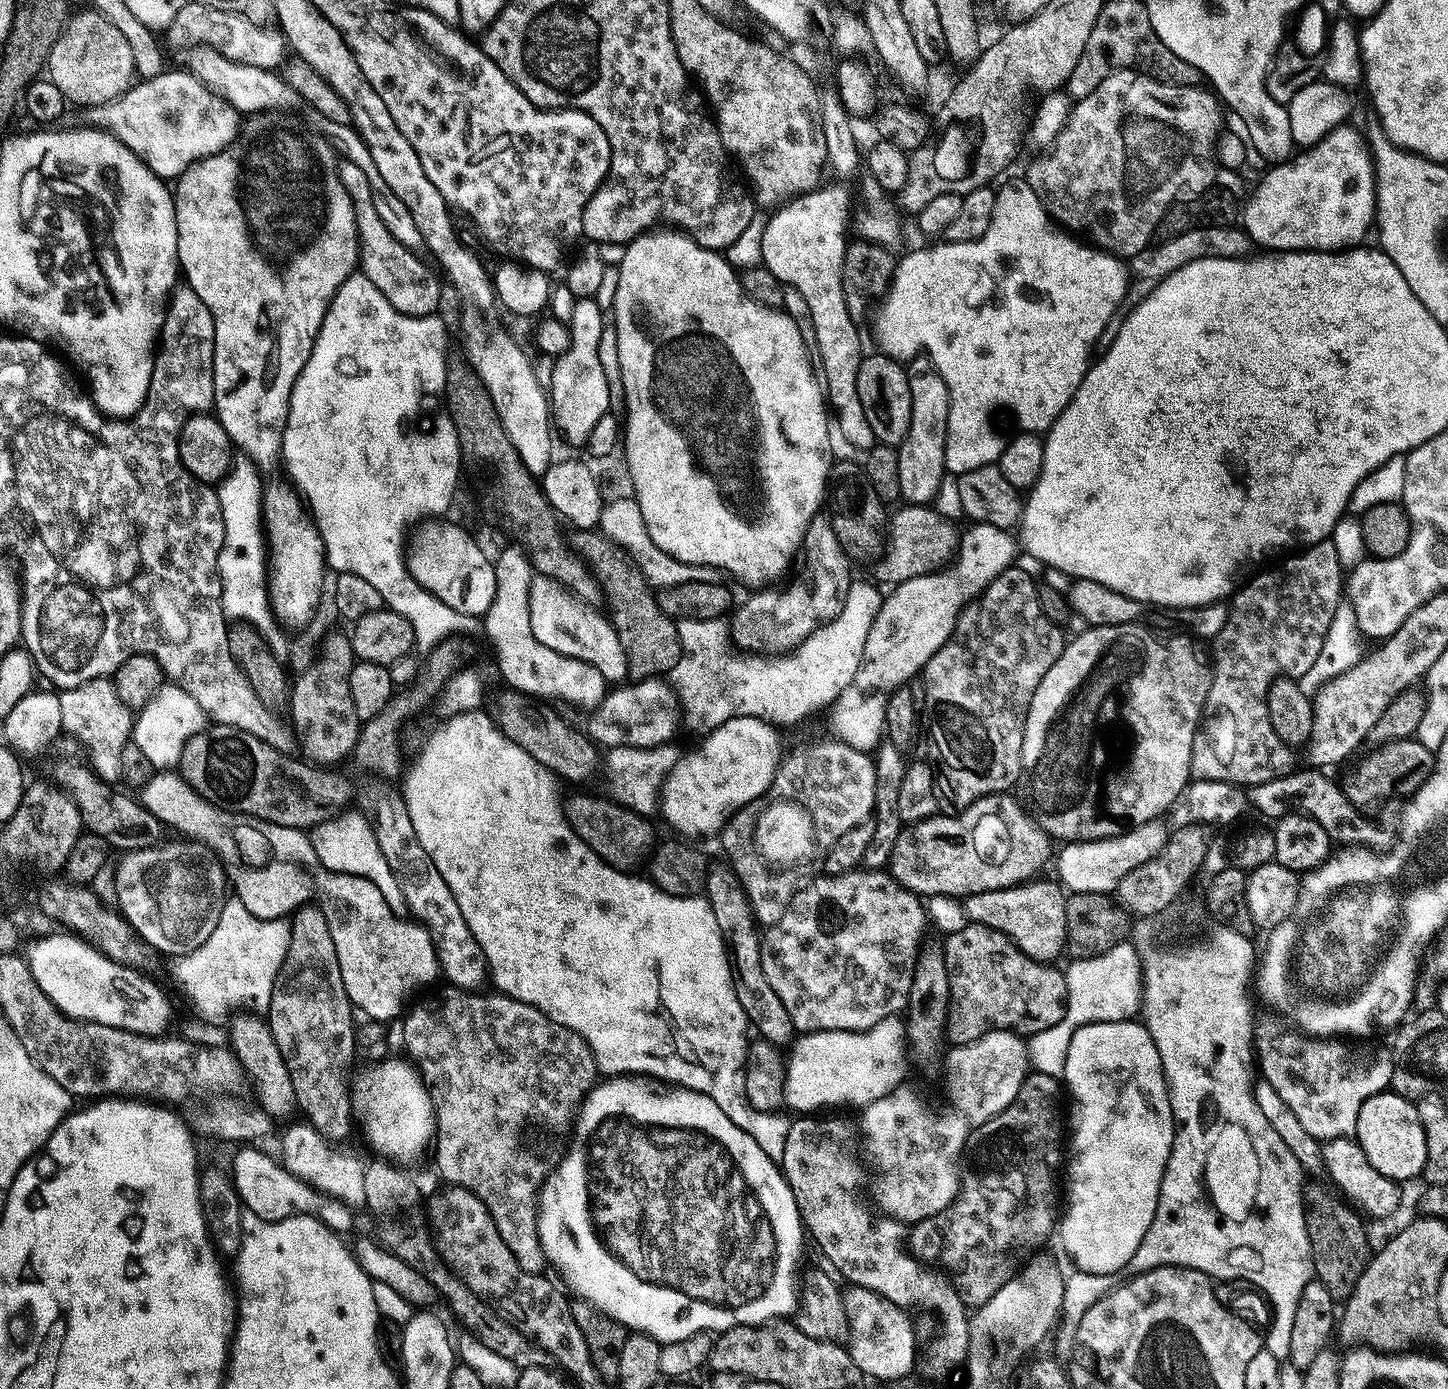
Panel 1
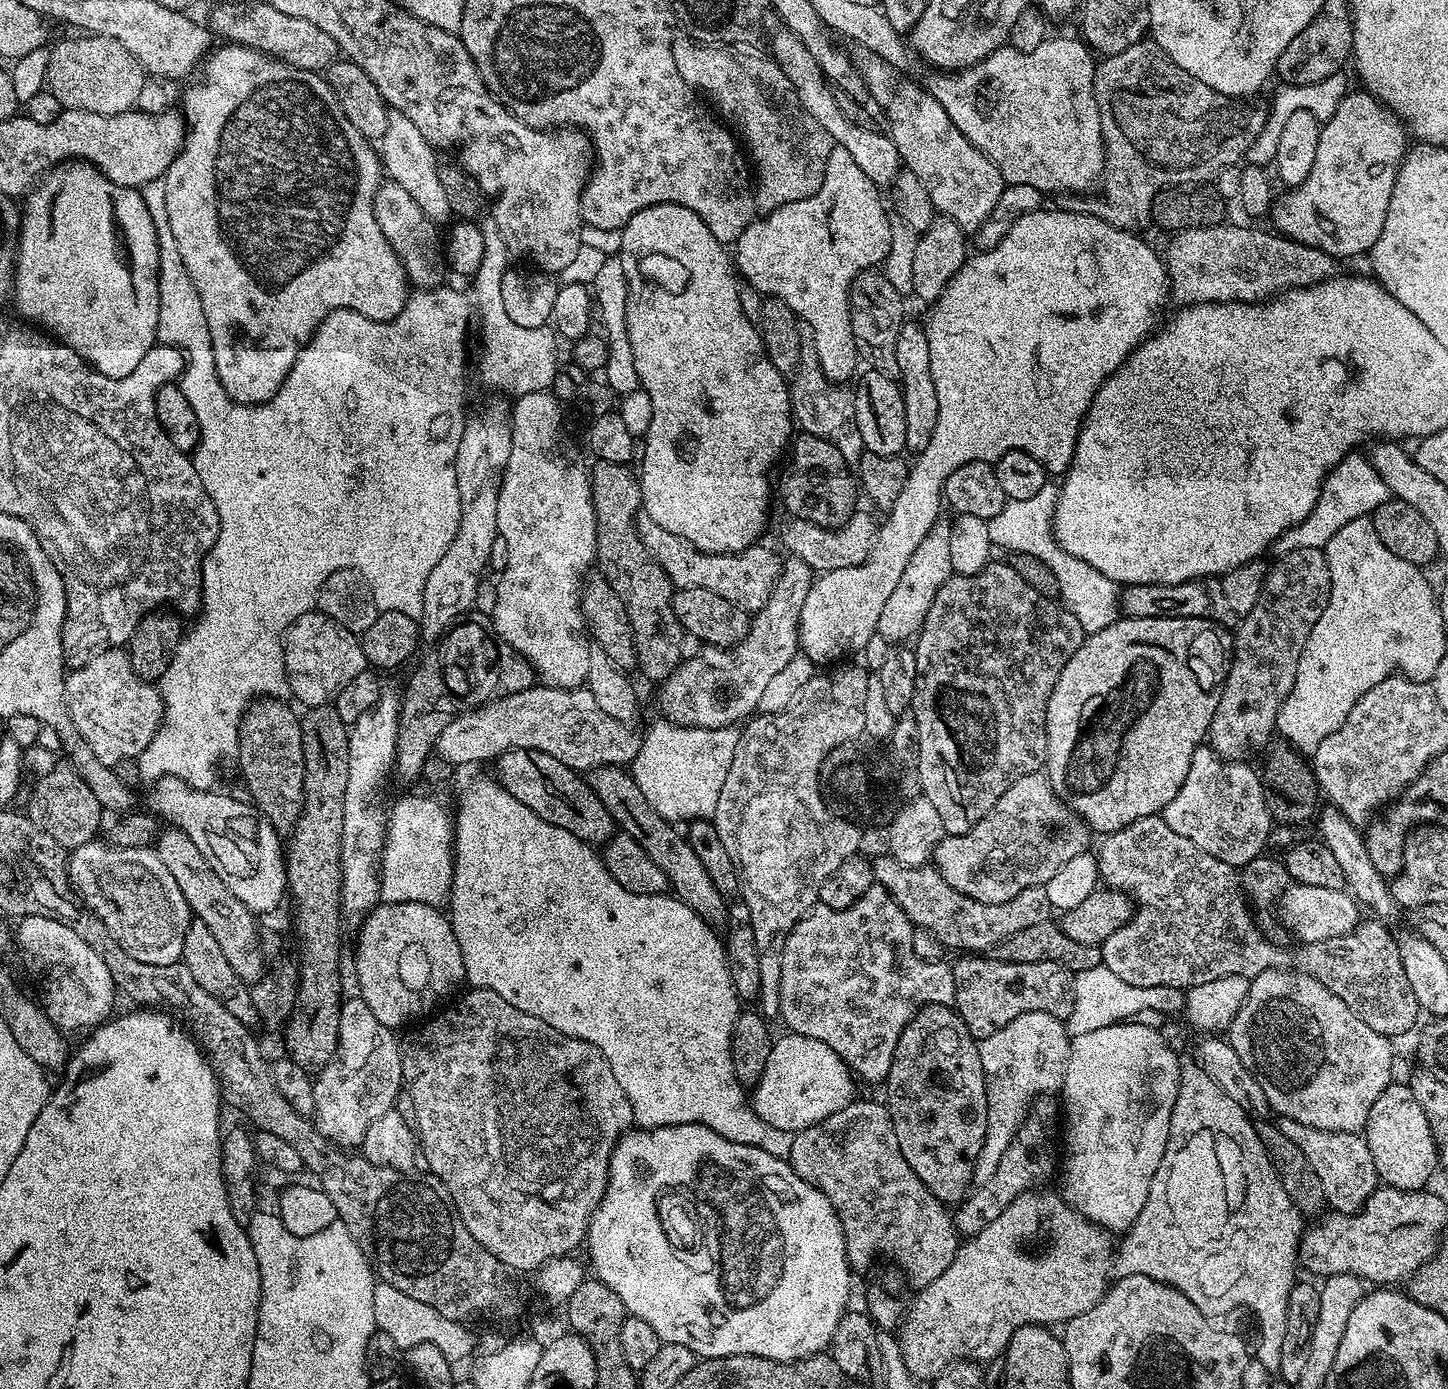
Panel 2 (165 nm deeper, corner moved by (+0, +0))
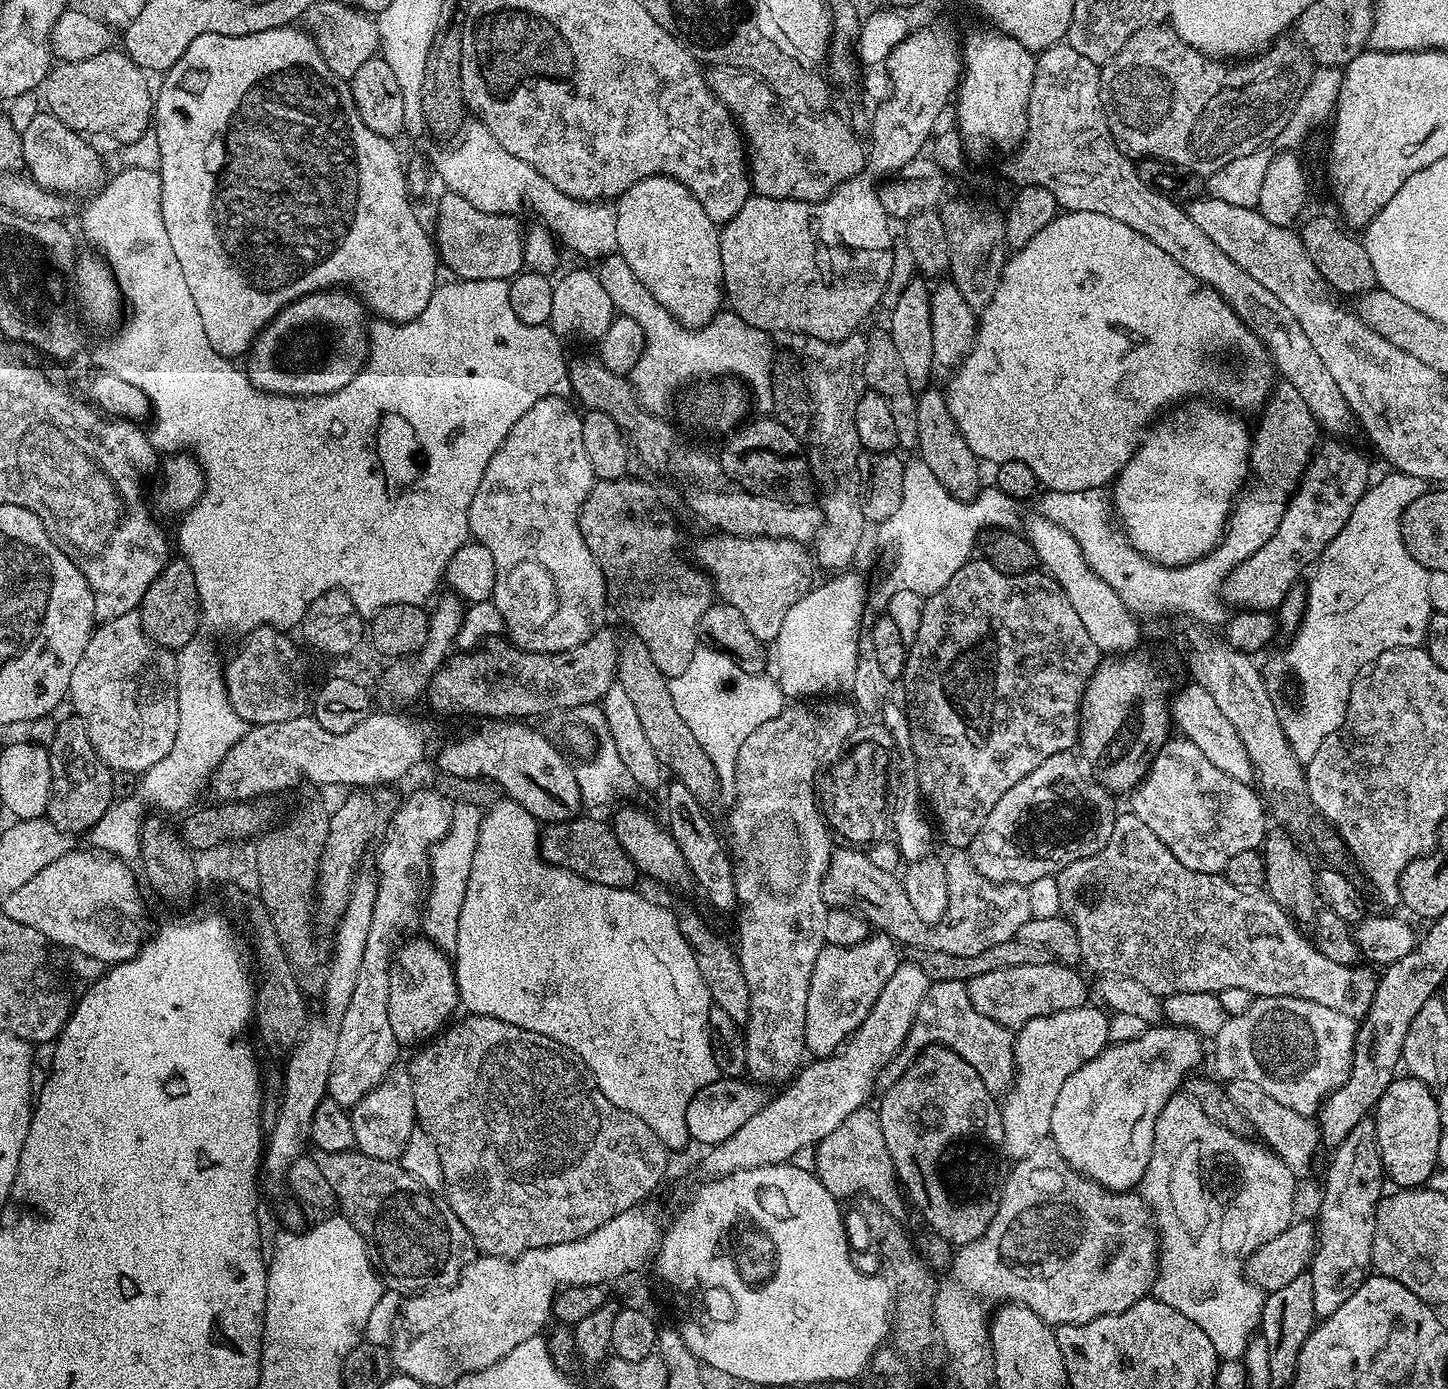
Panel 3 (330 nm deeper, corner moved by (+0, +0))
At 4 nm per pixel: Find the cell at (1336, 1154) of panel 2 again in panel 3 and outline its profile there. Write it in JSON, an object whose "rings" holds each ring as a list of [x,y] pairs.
{"rings":[[[1229,1080],[1226,1087],[1230,1102],[1234,1102],[1234,1106],[1238,1106],[1246,1118],[1250,1118],[1259,1139],[1280,1157],[1293,1176],[1303,1178],[1312,1168],[1312,1155],[1315,1154],[1316,1147],[1321,1147],[1322,1144],[1317,1121],[1311,1116],[1298,1114],[1298,1110],[1290,1110],[1290,1106],[1282,1106],[1282,1102],[1270,1098],[1270,1094],[1254,1086],[1254,1082]]]}

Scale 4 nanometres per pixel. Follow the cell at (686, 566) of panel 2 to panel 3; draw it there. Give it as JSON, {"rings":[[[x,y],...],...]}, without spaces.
{"rings":[[[725,532],[708,535],[712,536],[698,541],[692,552],[691,559],[696,567],[708,573],[715,595],[741,612],[742,618],[750,622],[750,631],[759,640],[776,641],[786,610],[813,587],[814,564],[809,549],[793,540],[731,536]]]}

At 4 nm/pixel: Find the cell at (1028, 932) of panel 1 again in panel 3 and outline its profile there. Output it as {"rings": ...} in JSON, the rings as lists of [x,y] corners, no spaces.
{"rings":[[[952,850],[948,856],[948,911],[940,921],[940,932],[932,936],[940,951],[958,956],[979,954],[1000,942],[1017,939],[1019,931],[1032,918],[1030,894],[1022,884],[999,884],[982,878],[967,851]]]}

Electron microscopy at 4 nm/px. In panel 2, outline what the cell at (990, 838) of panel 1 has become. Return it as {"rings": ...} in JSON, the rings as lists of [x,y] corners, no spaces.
{"rings":[[[1043,775],[1023,776],[1006,790],[1006,794],[1002,794],[1002,798],[998,798],[996,805],[971,830],[960,836],[945,835],[936,845],[934,867],[950,886],[954,886],[954,890],[983,904],[997,904],[1014,898],[1014,894],[1027,888],[1046,885],[1066,862],[1089,851],[1088,836],[1087,822],[1052,793]]]}

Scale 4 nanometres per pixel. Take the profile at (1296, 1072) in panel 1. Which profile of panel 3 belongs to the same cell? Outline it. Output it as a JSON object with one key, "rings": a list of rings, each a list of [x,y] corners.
{"rings":[[[1262,997],[1251,1001],[1245,1012],[1229,1015],[1222,1030],[1214,1037],[1216,1068],[1225,1081],[1245,1080],[1266,1090],[1270,1098],[1298,1110],[1298,1114],[1315,1117],[1320,1106],[1334,1090],[1338,1090],[1352,1074],[1352,1055],[1356,1045],[1357,1021],[1319,1002],[1300,997]]]}

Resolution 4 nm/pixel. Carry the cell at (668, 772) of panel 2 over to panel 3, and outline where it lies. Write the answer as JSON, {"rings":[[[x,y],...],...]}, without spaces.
{"rings":[[[707,646],[696,647],[690,666],[669,679],[668,689],[675,709],[682,714],[682,722],[692,725],[696,735],[702,738],[704,749],[714,762],[721,793],[728,798],[735,797],[734,766],[738,762],[738,750],[742,750],[742,742],[746,742],[762,722],[770,722],[770,718],[782,714],[786,707],[782,690],[771,675],[746,674],[725,652]]]}

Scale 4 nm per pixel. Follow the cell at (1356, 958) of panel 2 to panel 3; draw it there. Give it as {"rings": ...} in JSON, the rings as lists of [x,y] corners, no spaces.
{"rings":[[[1131,810],[1121,811],[1117,815],[1114,830],[1110,834],[1106,846],[1102,846],[1102,850],[1098,850],[1098,854],[1094,854],[1090,858],[1070,862],[1058,873],[1055,879],[1059,892],[1059,911],[1063,913],[1067,921],[1072,924],[1073,929],[1077,931],[1077,938],[1080,943],[1080,959],[1083,967],[1093,968],[1096,974],[1134,978],[1134,982],[1142,982],[1142,986],[1146,986],[1146,990],[1150,990],[1154,995],[1161,998],[1171,998],[1183,992],[1222,994],[1224,990],[1250,992],[1252,993],[1250,995],[1256,998],[1306,998],[1308,1001],[1319,1002],[1322,1006],[1329,1007],[1330,1010],[1335,1010],[1355,1021],[1364,1019],[1373,1004],[1378,976],[1371,967],[1364,964],[1349,965],[1331,961],[1330,958],[1320,952],[1316,945],[1309,939],[1307,941],[1300,934],[1297,929],[1299,927],[1293,922],[1291,916],[1278,905],[1278,902],[1273,900],[1267,889],[1263,887],[1238,887],[1230,883],[1223,873],[1199,872],[1182,866],[1182,862],[1178,862],[1178,858],[1174,858],[1174,854],[1170,854],[1170,850],[1162,842],[1162,838],[1158,838],[1158,834],[1154,834],[1154,830],[1150,830],[1150,826],[1146,826],[1146,822],[1142,822],[1142,818],[1135,816]]]}

